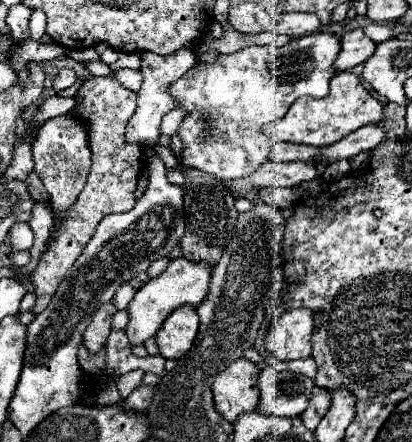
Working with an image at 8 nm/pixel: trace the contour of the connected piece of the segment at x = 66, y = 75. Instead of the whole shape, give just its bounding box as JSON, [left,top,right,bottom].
[54,70,76,90]

